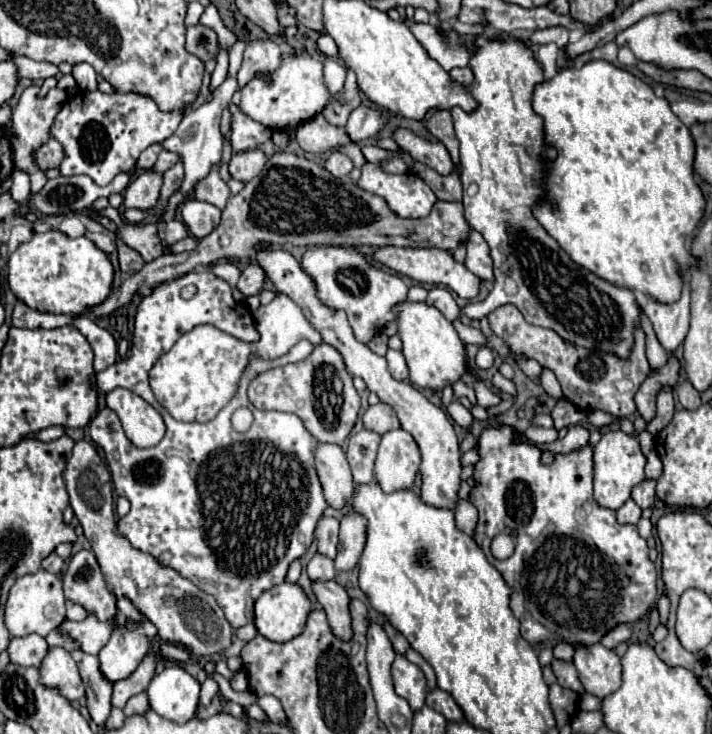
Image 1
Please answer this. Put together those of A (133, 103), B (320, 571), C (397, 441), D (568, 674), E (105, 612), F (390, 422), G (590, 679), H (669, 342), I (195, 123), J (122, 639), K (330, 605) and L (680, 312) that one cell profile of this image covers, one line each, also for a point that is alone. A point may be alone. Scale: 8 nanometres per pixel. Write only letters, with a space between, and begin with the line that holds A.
A
B
C
D
E
F
G
H L
I
J
K

